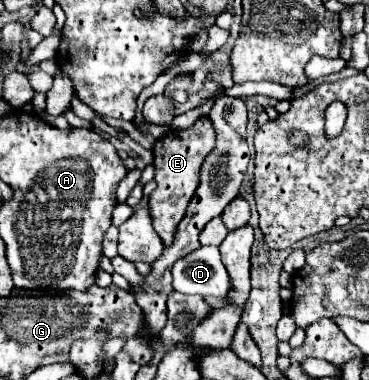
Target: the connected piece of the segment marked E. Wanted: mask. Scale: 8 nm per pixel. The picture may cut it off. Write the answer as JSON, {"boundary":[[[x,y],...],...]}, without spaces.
{"boundary":[[[200,117],[186,131],[174,131],[160,137],[154,145],[154,165],[156,165],[156,183],[158,187],[150,195],[150,217],[156,233],[160,235],[164,247],[170,247],[178,223],[182,221],[186,207],[198,187],[198,165],[208,151],[214,149],[214,127],[208,117]]]}

